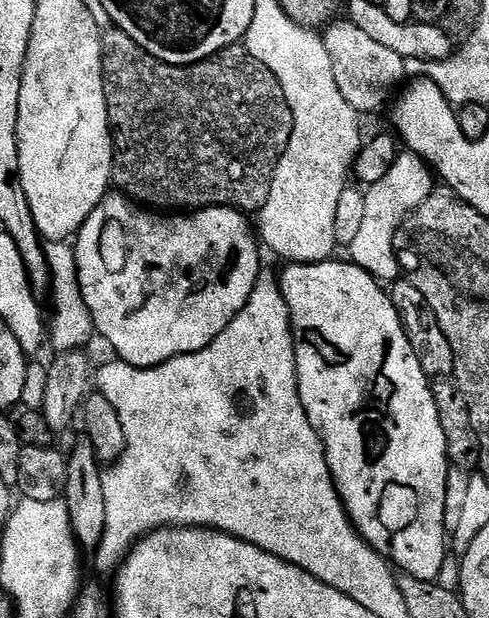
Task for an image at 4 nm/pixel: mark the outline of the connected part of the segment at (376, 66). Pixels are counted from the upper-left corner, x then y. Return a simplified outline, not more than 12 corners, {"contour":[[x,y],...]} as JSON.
{"contour":[[346,18],[324,39],[338,94],[360,114],[388,104],[406,61]]}

